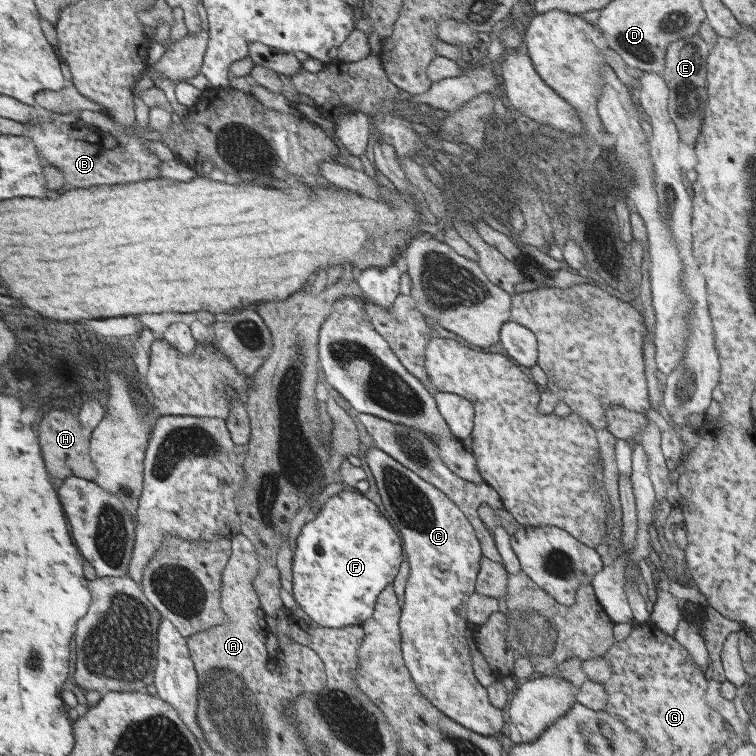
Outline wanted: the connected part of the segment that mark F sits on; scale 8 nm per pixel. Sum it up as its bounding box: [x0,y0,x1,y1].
[292,490,403,629]

